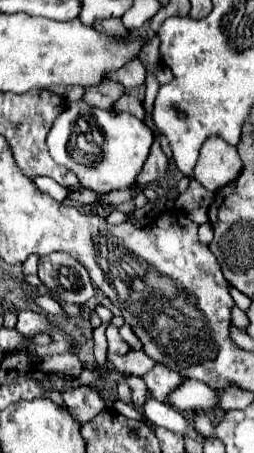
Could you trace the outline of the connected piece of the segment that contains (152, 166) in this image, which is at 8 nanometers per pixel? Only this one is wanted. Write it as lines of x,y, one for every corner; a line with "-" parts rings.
153,142
151,154
149,154
139,178
137,178
137,184
149,186
155,182
163,182
167,178
167,174
169,174
169,160
163,154
163,150
159,148
159,142

